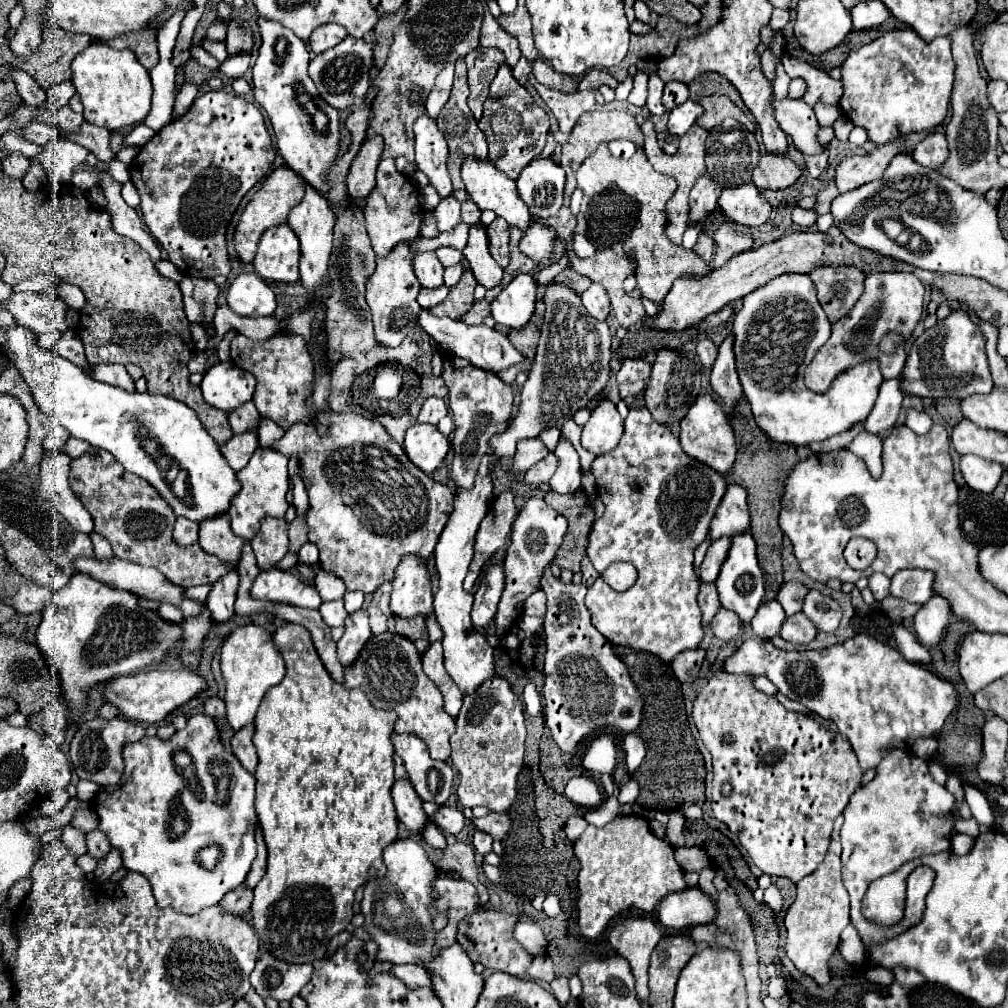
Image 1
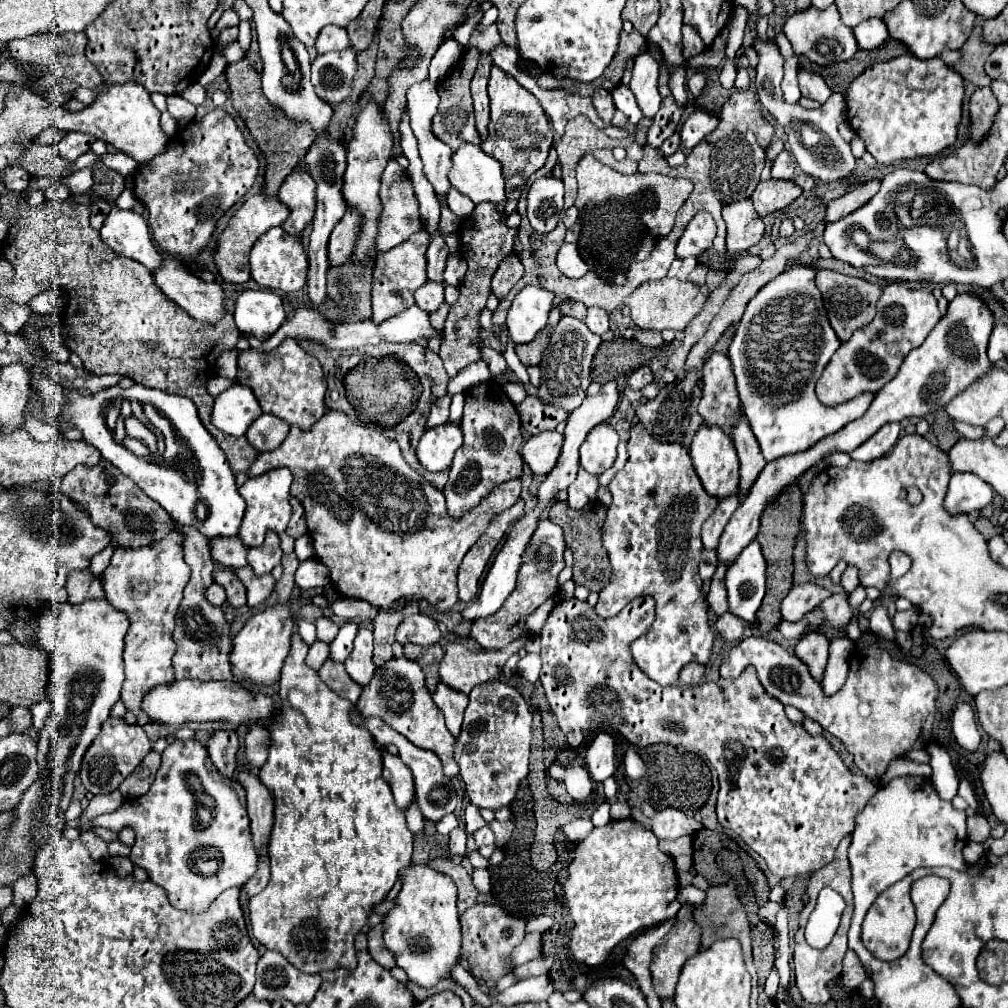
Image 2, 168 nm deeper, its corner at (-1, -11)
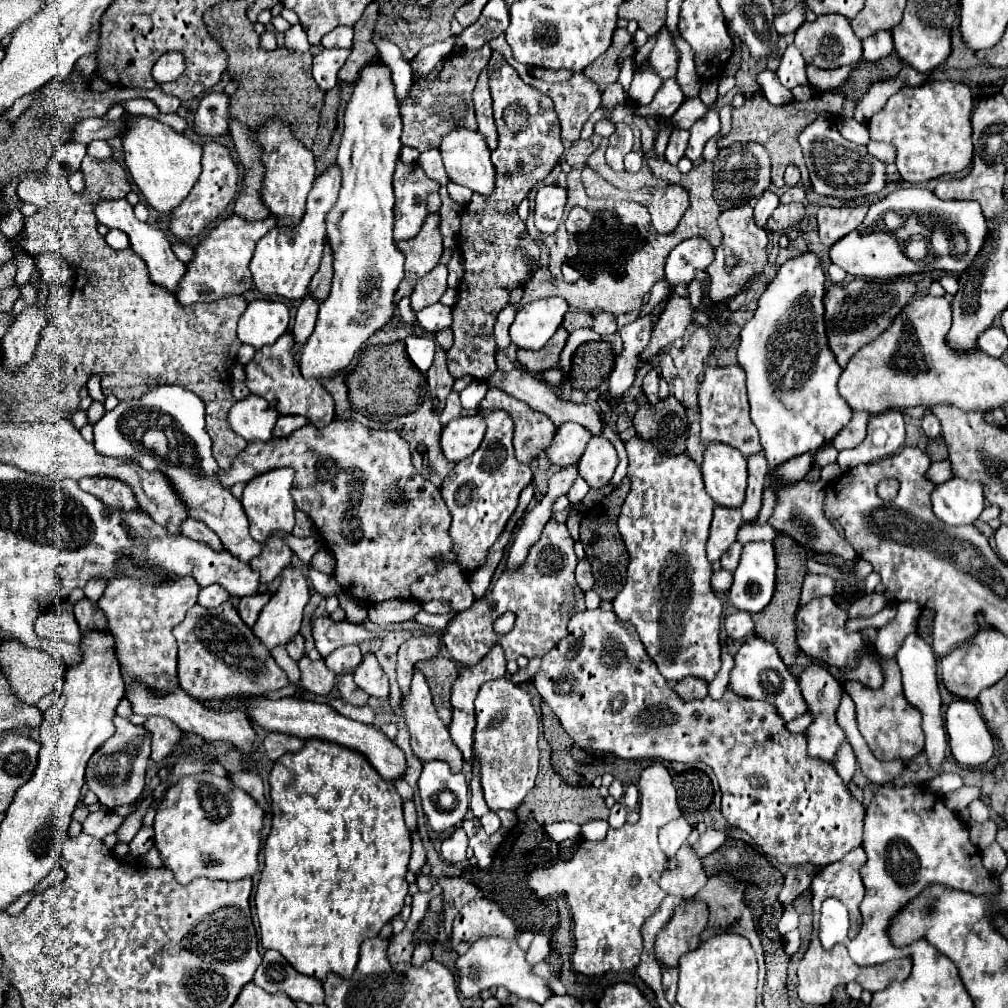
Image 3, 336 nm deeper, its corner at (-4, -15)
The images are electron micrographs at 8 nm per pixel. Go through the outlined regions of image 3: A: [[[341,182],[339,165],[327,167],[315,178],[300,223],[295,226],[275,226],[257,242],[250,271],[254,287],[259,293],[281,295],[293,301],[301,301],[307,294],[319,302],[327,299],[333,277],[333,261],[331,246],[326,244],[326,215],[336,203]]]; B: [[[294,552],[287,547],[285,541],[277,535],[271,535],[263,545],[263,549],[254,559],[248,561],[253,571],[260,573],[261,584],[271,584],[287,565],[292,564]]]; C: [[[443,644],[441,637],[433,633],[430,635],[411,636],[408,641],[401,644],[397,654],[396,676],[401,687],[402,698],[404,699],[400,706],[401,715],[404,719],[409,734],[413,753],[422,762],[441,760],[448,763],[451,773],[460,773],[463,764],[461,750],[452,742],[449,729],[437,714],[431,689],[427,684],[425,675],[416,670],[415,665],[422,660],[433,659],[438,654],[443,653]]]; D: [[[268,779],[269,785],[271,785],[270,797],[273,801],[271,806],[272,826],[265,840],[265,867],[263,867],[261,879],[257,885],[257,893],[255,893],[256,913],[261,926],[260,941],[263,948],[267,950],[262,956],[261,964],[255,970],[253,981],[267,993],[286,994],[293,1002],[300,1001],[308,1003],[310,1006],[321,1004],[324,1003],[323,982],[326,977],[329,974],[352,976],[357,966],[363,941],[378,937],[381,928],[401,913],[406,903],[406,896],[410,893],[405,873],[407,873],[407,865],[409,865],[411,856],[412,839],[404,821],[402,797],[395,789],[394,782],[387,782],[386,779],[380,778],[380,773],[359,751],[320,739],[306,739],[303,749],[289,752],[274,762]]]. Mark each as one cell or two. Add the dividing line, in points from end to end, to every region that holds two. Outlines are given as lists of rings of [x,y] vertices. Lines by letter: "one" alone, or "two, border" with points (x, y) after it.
A: two, border (326, 244), (319, 266), (308, 281), (308, 293)
B: one
C: two, border (416, 670), (412, 675), (409, 693), (405, 699)
D: two, border (267, 950), (276, 950), (296, 970), (322, 982)

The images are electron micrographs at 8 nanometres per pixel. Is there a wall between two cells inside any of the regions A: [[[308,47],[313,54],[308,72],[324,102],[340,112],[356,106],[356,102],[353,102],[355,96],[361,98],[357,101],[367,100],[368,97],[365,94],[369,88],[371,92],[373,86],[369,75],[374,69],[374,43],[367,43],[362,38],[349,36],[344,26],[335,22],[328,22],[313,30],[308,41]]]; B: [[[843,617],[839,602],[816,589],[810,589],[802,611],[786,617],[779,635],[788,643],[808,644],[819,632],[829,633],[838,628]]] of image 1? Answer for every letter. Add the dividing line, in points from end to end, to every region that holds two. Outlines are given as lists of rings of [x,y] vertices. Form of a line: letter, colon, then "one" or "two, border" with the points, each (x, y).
A: two, border (347, 34), (335, 45), (313, 55)
B: two, border (801, 611), (810, 621), (819, 631)

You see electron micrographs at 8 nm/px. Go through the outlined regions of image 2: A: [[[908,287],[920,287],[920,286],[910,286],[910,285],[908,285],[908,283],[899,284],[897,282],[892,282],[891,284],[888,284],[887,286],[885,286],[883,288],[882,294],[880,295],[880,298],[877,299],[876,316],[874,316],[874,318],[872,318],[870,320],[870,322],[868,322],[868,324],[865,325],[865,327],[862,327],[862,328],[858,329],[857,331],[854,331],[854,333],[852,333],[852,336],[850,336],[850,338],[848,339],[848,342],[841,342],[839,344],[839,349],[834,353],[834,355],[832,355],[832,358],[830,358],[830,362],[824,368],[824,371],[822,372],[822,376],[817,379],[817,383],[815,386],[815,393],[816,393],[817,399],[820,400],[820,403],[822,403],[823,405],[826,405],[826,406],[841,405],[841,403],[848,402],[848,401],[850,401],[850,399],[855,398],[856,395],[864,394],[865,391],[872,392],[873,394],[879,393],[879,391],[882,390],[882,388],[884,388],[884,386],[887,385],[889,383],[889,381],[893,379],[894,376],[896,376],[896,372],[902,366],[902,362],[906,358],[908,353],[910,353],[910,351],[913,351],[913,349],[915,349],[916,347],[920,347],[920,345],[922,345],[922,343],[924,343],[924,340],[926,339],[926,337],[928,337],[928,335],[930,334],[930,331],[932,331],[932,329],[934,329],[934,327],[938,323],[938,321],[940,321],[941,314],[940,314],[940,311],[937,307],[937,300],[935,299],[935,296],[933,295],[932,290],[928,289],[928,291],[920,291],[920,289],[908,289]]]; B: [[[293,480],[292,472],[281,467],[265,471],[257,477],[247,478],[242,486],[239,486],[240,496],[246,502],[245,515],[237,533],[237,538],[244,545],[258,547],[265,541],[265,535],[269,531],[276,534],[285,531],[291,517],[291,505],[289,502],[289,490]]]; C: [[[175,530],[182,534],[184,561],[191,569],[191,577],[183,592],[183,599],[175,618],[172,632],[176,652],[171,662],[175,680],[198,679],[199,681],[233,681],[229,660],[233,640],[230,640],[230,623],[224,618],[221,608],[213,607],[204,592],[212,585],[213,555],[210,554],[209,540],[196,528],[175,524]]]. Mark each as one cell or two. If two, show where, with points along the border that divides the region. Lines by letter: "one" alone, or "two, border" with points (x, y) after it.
A: one
B: one
C: one

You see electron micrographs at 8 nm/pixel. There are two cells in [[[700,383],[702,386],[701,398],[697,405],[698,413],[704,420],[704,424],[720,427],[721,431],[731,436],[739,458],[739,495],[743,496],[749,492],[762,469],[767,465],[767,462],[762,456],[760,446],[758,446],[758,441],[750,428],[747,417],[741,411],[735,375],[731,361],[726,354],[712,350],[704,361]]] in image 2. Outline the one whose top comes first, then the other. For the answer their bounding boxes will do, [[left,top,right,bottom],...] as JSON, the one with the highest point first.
[[697,351,741,433],[731,408,767,496]]

